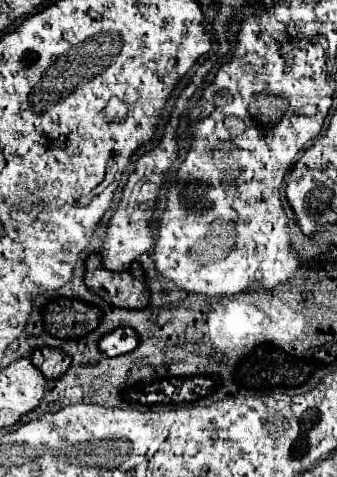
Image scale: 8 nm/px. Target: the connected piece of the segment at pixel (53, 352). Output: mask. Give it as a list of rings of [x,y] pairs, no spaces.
[[[42,347],[32,353],[32,363],[44,373],[46,379],[58,379],[68,371],[72,359],[62,349]]]

